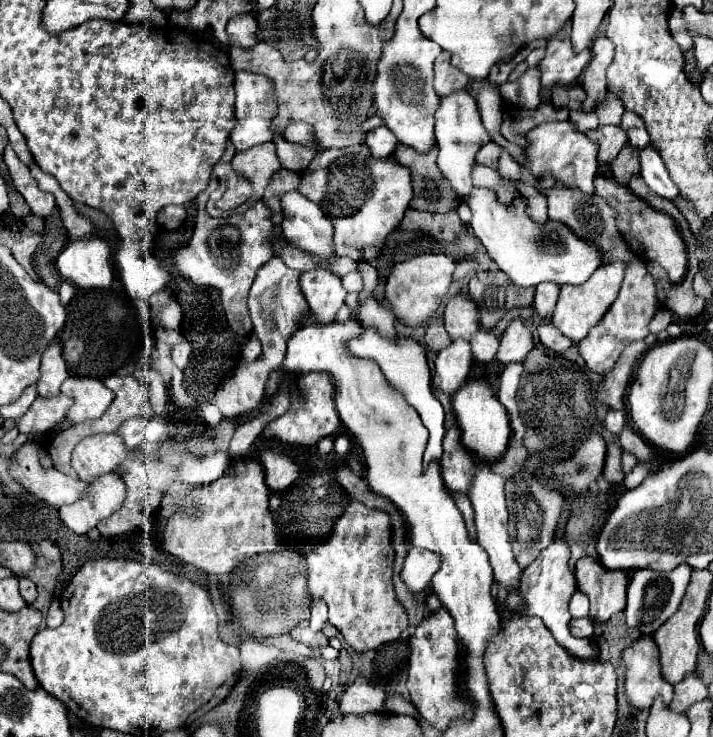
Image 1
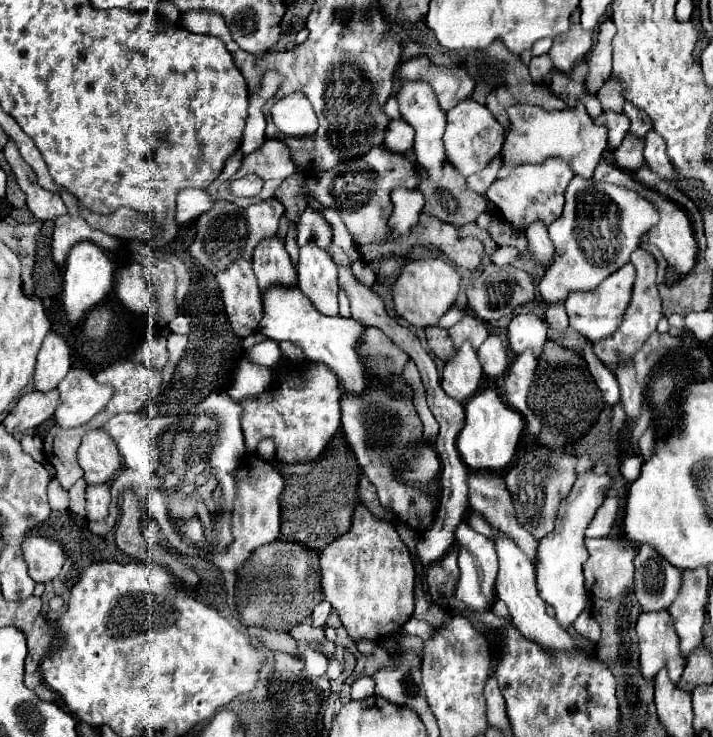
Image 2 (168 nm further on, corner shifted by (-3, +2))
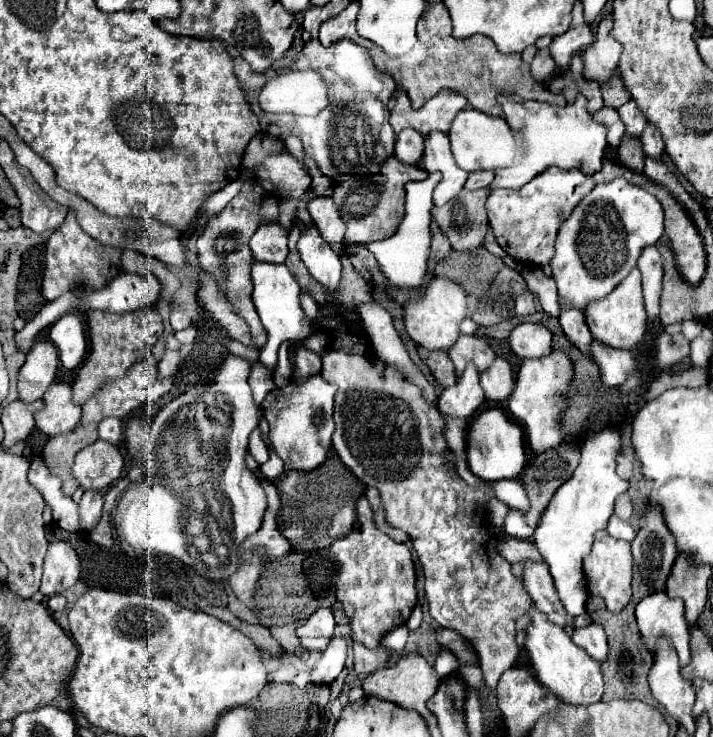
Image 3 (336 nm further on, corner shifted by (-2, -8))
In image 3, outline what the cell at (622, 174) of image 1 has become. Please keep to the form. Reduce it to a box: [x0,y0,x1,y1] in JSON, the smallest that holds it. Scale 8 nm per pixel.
[619,136,643,172]

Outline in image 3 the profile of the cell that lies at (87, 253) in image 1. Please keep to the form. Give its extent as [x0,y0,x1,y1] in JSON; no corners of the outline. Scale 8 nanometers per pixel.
[51,310,87,370]

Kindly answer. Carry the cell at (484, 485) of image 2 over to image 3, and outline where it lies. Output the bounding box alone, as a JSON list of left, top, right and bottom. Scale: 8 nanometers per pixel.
[523,560,573,626]

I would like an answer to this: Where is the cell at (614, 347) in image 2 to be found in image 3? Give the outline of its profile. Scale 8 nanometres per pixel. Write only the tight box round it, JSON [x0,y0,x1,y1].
[637,246,663,324]

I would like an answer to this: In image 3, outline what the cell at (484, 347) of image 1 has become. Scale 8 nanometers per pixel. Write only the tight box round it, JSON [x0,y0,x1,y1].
[481,356,515,402]

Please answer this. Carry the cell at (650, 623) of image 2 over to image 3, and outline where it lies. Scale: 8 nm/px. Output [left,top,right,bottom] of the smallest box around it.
[637,592,691,668]

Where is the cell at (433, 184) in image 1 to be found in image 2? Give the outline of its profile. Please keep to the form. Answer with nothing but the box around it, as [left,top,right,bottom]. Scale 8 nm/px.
[418,164,486,228]

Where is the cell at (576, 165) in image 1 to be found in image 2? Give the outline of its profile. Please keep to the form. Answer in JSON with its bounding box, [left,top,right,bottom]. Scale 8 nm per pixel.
[498,100,608,178]

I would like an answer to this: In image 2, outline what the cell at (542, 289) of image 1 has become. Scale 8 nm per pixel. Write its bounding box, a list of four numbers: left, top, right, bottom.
[538,176,658,304]

